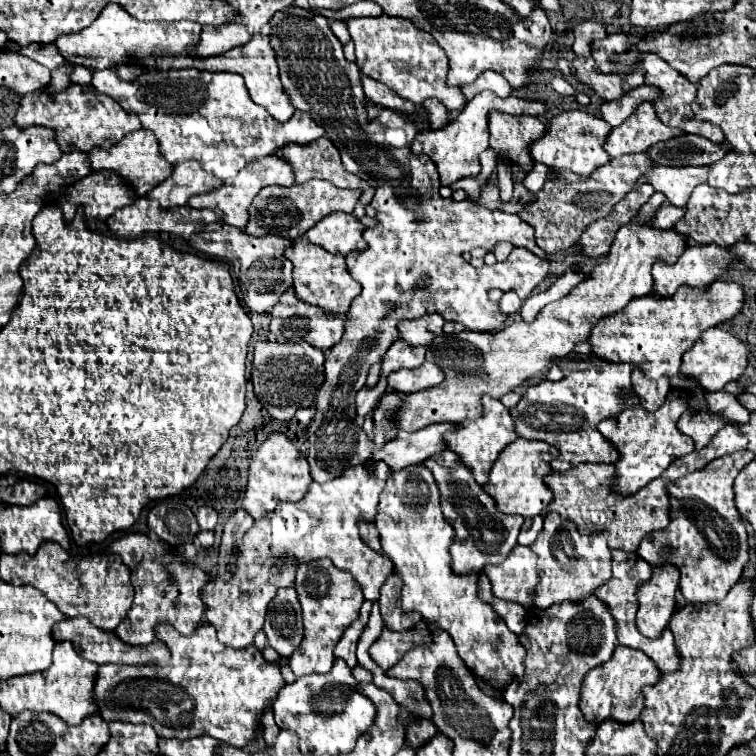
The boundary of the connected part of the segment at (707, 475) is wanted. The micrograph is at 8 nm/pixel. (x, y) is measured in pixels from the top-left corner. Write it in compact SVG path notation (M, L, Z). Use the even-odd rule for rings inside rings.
M736 452L706 464L702 470L692 472L676 484L668 486L670 494L670 526L648 534L638 556L650 564L674 560L680 566L680 590L690 604L704 604L726 596L728 588L740 580L748 562L748 534L744 520L734 506L732 484L736 474L754 458L752 452Z

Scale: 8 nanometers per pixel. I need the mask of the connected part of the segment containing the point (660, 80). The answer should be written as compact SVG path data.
M644 54L640 56L640 60L636 62L636 66L644 68L646 72L646 84L652 84L652 86L658 86L662 90L662 96L658 100L654 100L654 108L660 116L660 120L668 126L674 126L674 128L680 128L684 132L690 132L690 134L700 134L700 136L718 136L718 132L722 132L718 126L710 124L710 122L700 122L696 120L692 108L690 108L690 102L696 98L696 84L692 84L684 74L676 72L668 62L664 62L658 54Z

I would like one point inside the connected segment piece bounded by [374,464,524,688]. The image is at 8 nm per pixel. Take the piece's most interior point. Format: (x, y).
(414, 535)

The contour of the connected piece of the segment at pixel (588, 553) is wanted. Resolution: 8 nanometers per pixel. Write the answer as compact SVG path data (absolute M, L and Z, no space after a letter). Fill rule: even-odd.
M548 512L544 518L544 528L538 534L532 550L538 554L538 574L540 582L536 586L534 604L538 608L548 608L564 600L582 600L590 596L600 584L604 584L610 572L610 548L604 534L580 534L572 520L562 518L558 512Z

